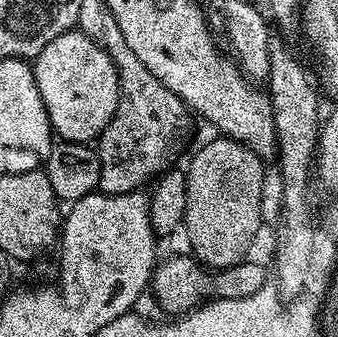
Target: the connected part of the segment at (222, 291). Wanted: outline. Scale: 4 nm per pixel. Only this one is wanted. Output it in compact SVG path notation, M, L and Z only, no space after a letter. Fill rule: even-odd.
M180 255L166 260L164 263L159 262L154 270L154 276L151 284L156 289L156 297L159 305L171 315L182 315L188 313L205 302L208 298L226 298L232 297L250 297L256 292L263 290L266 286L266 269L253 259L245 259L232 267L221 268L218 272L210 271L204 268L198 261L191 256Z

